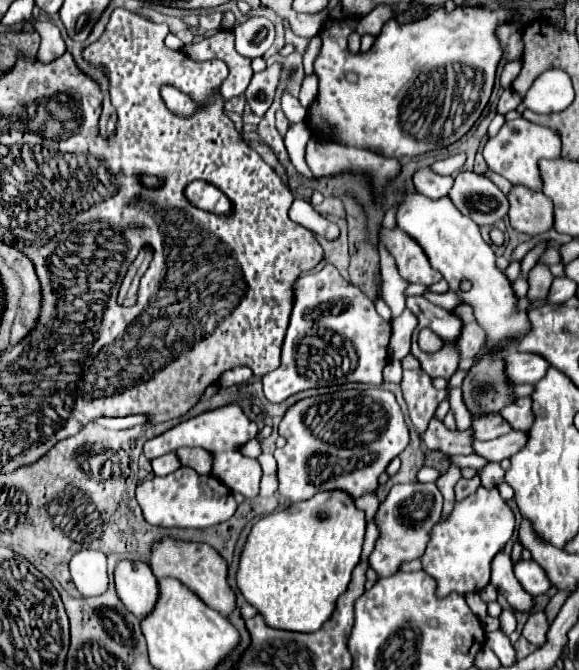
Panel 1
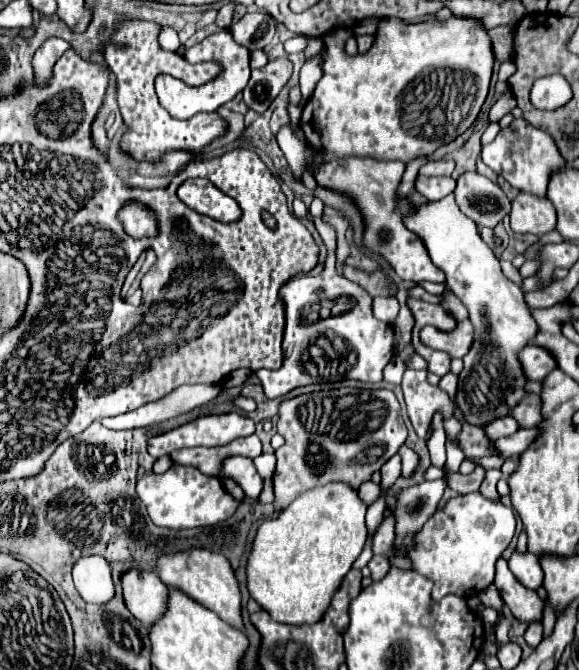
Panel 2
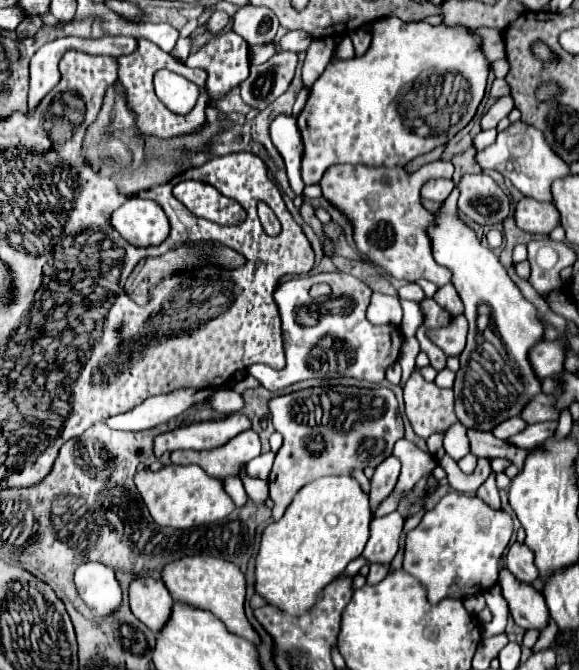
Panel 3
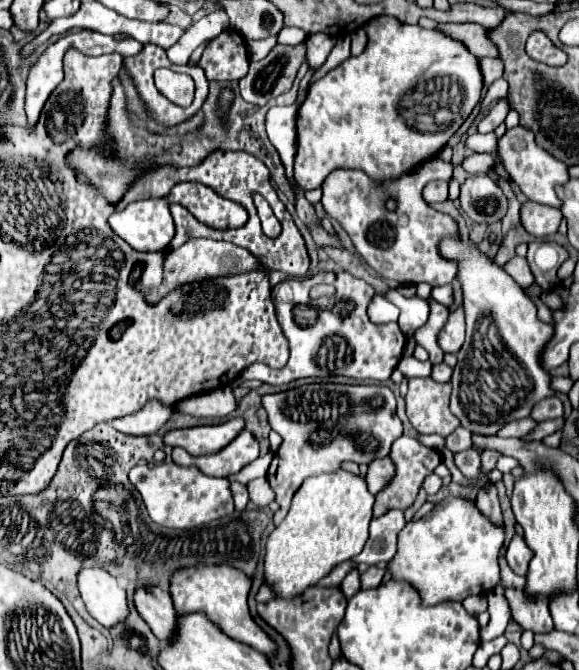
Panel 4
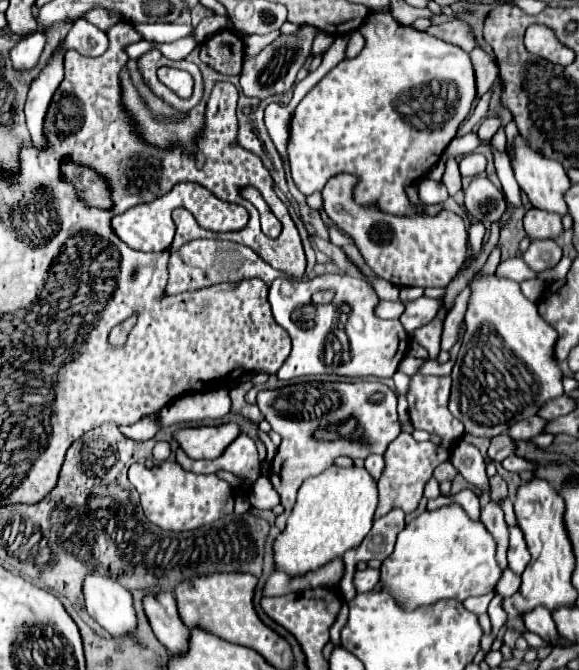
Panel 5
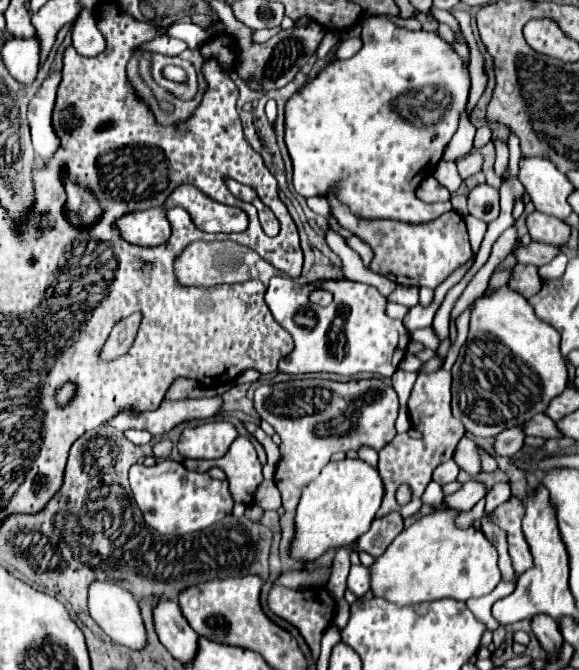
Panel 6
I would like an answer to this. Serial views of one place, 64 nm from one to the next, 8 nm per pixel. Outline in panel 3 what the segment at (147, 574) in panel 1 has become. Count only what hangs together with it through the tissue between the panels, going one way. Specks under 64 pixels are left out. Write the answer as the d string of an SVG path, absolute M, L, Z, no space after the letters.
M134 578L128 586L128 600L132 614L152 632L158 632L172 612L172 596L156 578Z

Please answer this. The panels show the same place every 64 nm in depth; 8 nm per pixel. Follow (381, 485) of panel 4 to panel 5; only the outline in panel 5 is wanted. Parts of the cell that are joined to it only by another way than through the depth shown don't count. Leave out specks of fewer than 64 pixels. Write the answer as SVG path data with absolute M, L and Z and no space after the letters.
M368 456L368 460L364 460L364 466L372 474L374 482L378 482L380 474L384 472L384 458L382 456Z

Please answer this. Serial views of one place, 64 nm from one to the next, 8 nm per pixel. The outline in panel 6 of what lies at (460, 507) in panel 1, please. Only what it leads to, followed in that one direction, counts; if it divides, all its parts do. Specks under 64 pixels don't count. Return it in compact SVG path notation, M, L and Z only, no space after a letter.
M434 510L402 530L370 568L374 596L382 596L398 606L412 606L440 598L466 602L468 598L492 592L502 580L496 564L496 548L482 530L474 526L458 528L454 522L456 516L458 510Z

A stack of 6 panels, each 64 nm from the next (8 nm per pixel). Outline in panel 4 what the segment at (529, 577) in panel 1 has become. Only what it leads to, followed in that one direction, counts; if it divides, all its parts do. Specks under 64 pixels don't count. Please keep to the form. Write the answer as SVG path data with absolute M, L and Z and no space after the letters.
M514 536L510 546L508 546L508 550L506 550L506 560L508 560L508 566L514 570L514 574L526 576L532 556L534 556L534 552L526 546L524 538Z

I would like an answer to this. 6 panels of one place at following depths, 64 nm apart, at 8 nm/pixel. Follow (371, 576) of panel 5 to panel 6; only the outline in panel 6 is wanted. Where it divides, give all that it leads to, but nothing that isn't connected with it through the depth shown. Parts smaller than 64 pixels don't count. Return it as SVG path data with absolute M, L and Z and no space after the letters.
M352 566L348 576L348 588L362 598L370 590L370 570L366 566Z

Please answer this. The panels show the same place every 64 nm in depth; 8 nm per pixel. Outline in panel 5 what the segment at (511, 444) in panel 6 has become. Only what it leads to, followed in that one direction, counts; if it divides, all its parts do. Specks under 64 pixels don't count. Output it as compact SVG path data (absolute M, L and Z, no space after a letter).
M500 434L488 448L488 462L502 462L506 456L510 456L510 438Z

